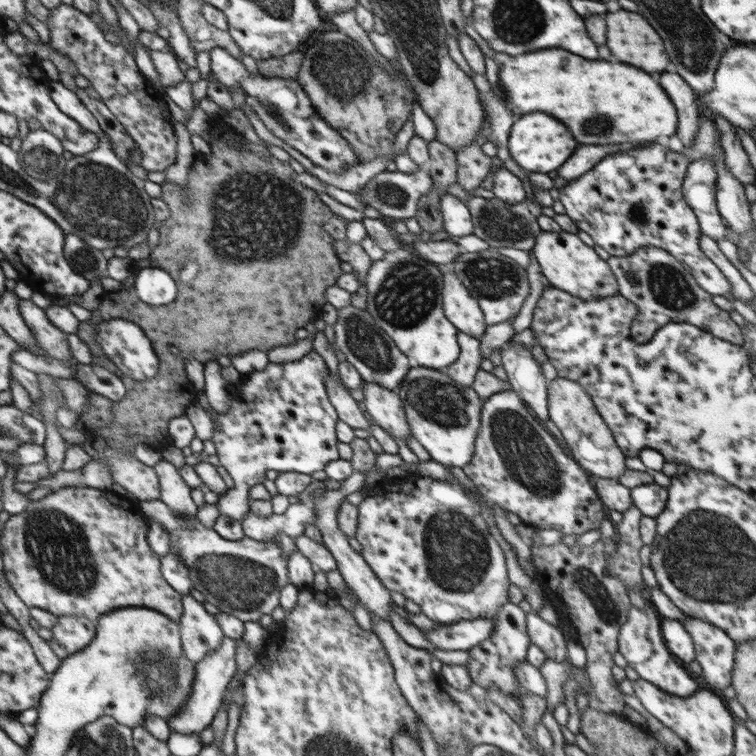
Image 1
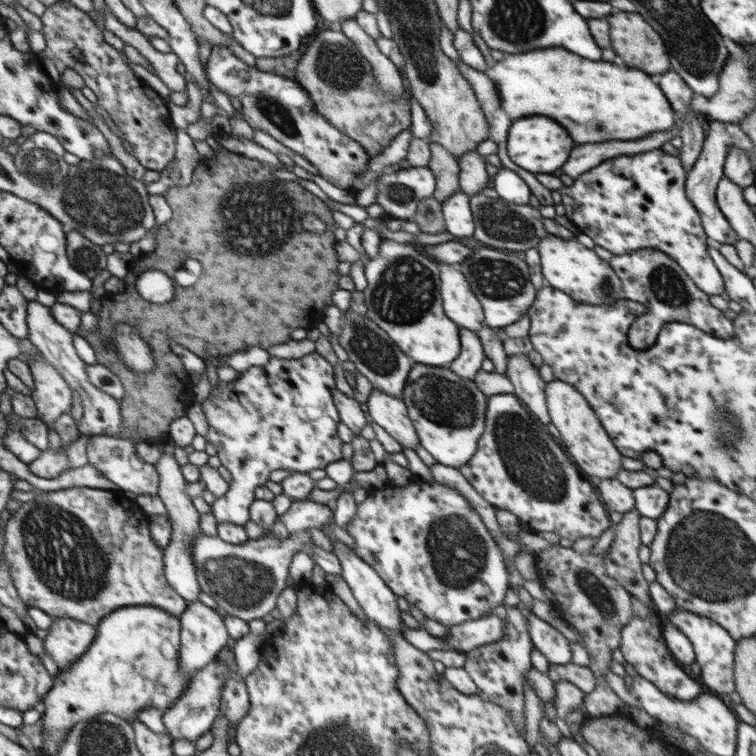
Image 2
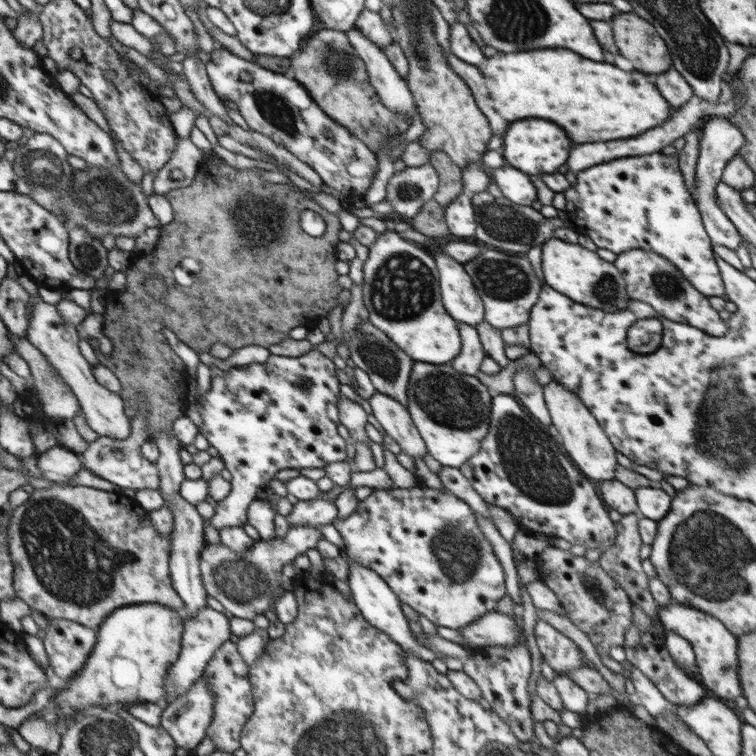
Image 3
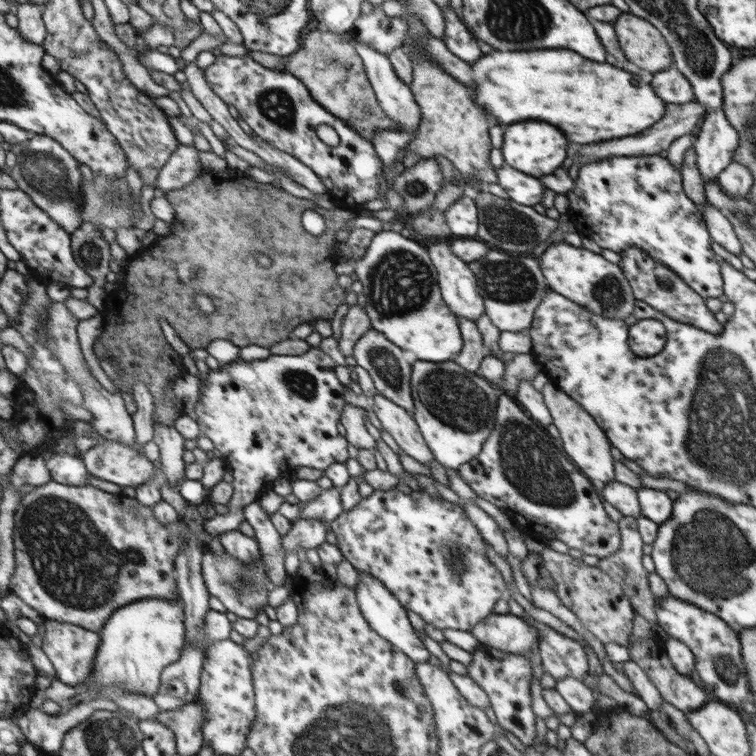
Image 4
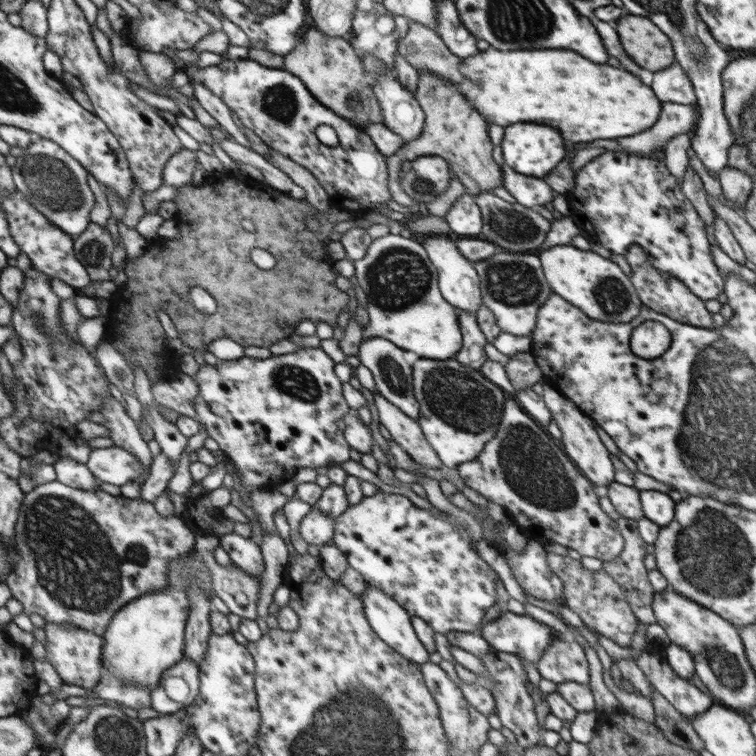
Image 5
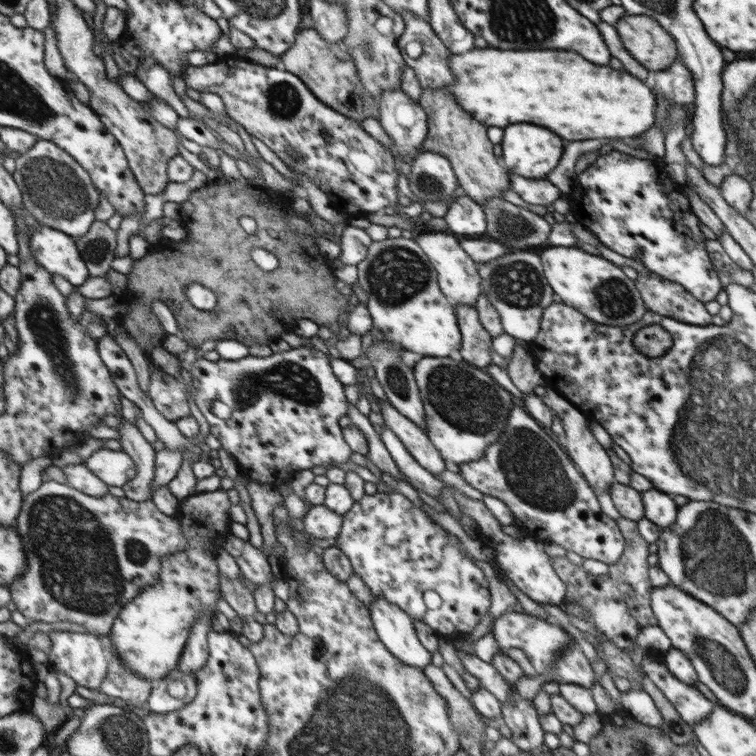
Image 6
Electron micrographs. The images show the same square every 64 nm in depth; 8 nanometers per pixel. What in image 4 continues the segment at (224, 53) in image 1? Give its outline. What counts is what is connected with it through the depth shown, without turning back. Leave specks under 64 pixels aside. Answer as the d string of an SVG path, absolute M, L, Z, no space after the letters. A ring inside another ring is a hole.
M219 52L216 53L214 63L210 64L203 72L210 89L226 105L234 105L238 109L239 118L254 130L254 135L260 137L262 142L266 141L275 148L296 157L320 177L324 190L330 194L338 211L346 210L347 206L348 211L352 212L363 205L364 202L376 199L376 195L380 191L380 181L384 178L384 162L378 159L373 144L361 138L346 122L335 118L322 106L319 106L298 78L295 78L288 71L269 70L254 61L249 54L227 56ZM323 124L332 126L336 130L336 133L340 136L338 146L332 148L318 138L316 128Z

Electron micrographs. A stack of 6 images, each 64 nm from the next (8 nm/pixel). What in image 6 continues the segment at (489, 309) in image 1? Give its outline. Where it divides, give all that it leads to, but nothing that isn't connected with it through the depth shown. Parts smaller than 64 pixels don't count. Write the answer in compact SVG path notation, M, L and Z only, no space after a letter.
M512 251L493 261L477 263L477 270L481 276L481 292L486 294L488 302L498 310L498 314L500 314L500 318L502 318L504 332L524 342L534 340L534 337L536 337L538 331L540 331L542 311L556 298L553 288L548 284L547 278L545 277L543 264L541 263L538 252Z

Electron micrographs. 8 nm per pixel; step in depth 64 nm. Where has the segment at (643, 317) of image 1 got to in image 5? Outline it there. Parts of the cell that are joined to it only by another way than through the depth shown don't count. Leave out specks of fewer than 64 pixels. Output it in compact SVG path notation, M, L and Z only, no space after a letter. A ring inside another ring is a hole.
M638 245L630 246L628 251L626 251L625 258L632 269L632 275L629 278L638 294L638 298L640 298L641 302L648 306L648 308L669 316L674 320L678 320L678 322L692 324L692 326L708 328L710 330L720 327L714 323L712 313L706 309L704 301L692 293L678 278L672 277L668 273L658 271L658 269L648 261L648 256L643 248L640 248ZM644 321L628 337L628 348L640 358L658 359L670 347L670 343L670 332L654 321Z

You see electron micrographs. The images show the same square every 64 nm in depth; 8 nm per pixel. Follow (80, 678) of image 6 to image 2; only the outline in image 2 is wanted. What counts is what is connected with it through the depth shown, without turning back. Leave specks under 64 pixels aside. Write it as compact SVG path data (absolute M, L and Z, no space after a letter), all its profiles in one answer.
M54 618L52 626L47 630L48 635L41 643L58 665L59 671L64 671L88 650L96 635L95 628L70 618Z

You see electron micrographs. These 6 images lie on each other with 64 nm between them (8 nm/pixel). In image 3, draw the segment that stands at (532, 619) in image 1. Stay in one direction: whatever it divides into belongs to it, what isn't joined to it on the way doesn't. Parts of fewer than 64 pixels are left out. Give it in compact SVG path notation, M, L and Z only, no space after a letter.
M541 619L538 620L534 626L534 636L543 659L557 676L567 674L575 668L584 667L584 654L579 646L550 624Z

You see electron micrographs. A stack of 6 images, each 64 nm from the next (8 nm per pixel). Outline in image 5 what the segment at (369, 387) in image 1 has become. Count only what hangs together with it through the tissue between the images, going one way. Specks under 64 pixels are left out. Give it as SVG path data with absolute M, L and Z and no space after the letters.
M380 393L374 394L374 402L378 409L379 422L388 429L391 438L402 446L412 460L428 468L443 467L442 461L426 440L417 420L404 414Z

